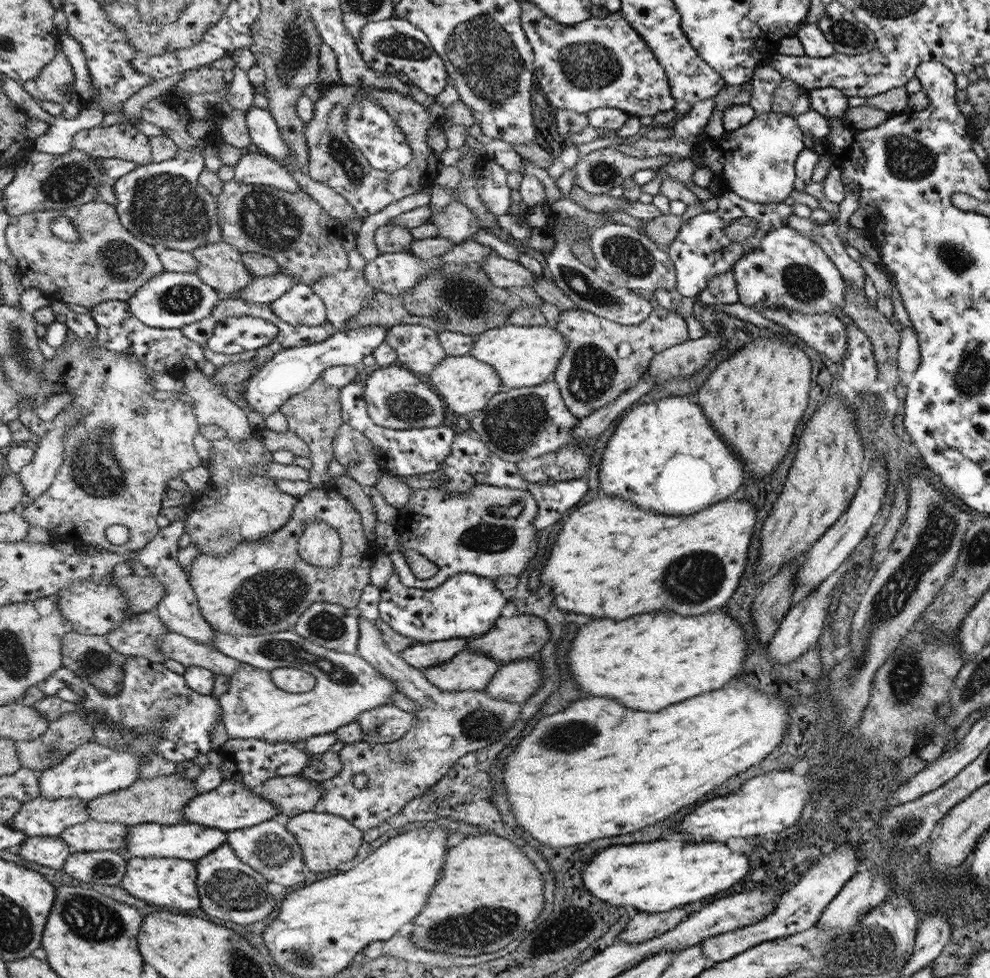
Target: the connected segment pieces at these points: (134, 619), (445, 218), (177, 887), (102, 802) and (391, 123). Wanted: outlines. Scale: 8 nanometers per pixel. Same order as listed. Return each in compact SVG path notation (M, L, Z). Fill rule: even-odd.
M153 610L132 614L128 620L108 631L106 640L120 654L163 663L166 658L159 650L159 640L166 631L170 630L160 621L158 611Z
M454 201L442 213L433 215L428 222L439 228L437 236L447 238L455 243L463 242L472 237L481 228L478 217L464 203Z
M131 858L127 860L126 872L120 886L134 898L150 902L156 906L166 906L166 910L196 910L200 906L198 890L198 866L195 861L180 858Z
M175 774L153 777L152 779L136 779L130 787L112 791L98 799L87 801L90 819L97 822L119 823L128 826L146 823L160 825L176 825L184 822L183 808L190 804L196 795L195 779L178 778Z
M351 84L359 88L355 99L350 103L344 117L347 136L356 145L374 168L386 172L394 172L399 168L404 168L412 160L412 149L408 147L408 140L403 129L394 121L394 118L369 95L372 88L365 84Z

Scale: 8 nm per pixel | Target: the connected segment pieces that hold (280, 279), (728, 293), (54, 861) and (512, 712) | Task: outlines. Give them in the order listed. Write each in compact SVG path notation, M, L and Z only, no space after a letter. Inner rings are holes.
M280 272L267 276L252 279L247 287L231 294L229 298L239 298L245 302L255 302L256 304L270 304L279 299L286 291L295 286L295 276L286 276Z
M730 270L713 276L696 298L706 305L729 305L739 302L733 271Z
M54 836L28 837L20 844L18 850L18 856L26 862L34 862L34 864L59 871L62 870L66 858L72 854L72 849L62 841L62 838Z
M359 617L361 626L361 636L357 655L368 661L380 674L387 676L395 684L395 688L404 696L410 697L419 706L412 712L415 716L415 724L402 739L392 741L383 745L370 742L358 741L345 743L338 755L342 761L342 770L329 778L329 780L319 781L323 788L323 798L319 804L319 809L323 812L343 817L352 822L356 828L364 832L372 831L376 833L376 828L380 828L386 820L392 819L397 813L409 803L413 798L424 794L431 786L445 775L458 759L469 752L480 750L489 744L500 740L514 724L516 718L522 710L522 704L498 700L487 695L483 690L461 690L460 692L444 692L436 688L421 669L414 668L407 661L389 649L384 642L382 632L376 628L375 622ZM355 774L365 774L368 778L364 788L357 788L352 781Z

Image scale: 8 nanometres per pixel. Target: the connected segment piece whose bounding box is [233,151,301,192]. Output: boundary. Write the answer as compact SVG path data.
M245 151L239 162L233 165L233 169L233 180L242 184L268 185L288 192L301 190L294 177L290 176L288 167L260 152Z

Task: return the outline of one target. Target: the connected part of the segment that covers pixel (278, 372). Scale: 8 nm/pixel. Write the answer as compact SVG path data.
M362 326L348 331L335 331L333 336L320 342L304 347L293 347L276 353L272 360L257 370L243 387L235 387L240 396L246 399L248 410L255 411L264 417L279 414L279 409L292 396L300 395L316 380L320 379L326 369L339 365L359 366L363 358L372 355L377 347L387 339L386 326Z

